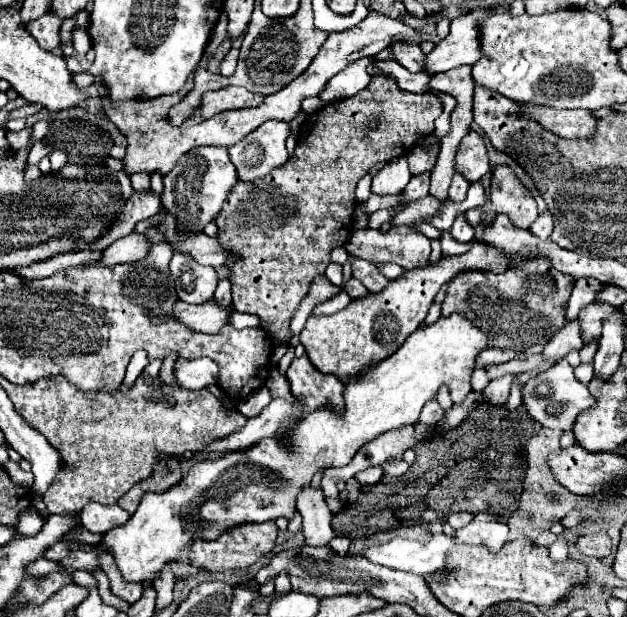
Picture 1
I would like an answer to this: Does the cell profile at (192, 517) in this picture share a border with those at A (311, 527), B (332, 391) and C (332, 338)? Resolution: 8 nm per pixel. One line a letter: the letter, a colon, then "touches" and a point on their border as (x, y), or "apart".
A: touches (298, 494)
B: touches (332, 402)
C: touches (385, 357)

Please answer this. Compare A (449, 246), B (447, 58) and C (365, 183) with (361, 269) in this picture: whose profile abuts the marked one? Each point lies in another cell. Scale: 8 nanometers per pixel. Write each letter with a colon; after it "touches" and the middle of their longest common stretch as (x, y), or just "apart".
A: apart
B: apart
C: apart

